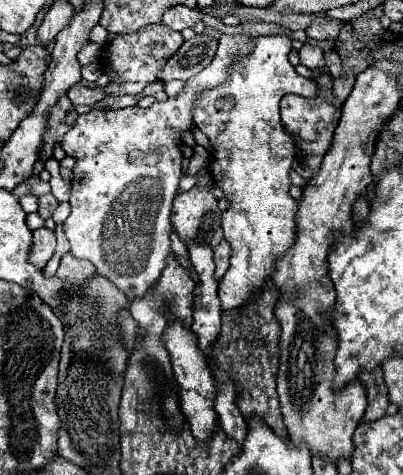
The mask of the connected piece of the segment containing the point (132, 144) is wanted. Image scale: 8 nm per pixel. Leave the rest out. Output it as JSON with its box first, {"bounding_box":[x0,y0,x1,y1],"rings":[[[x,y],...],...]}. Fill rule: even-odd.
{"bounding_box":[61,33,253,301],"rings":[[[245,33],[239,35],[221,35],[219,49],[213,57],[213,61],[193,79],[185,83],[185,89],[179,97],[167,99],[163,103],[155,103],[147,109],[141,109],[137,105],[125,107],[125,109],[93,109],[85,115],[79,115],[75,125],[69,129],[69,133],[63,135],[61,147],[65,153],[73,159],[77,159],[73,167],[73,181],[71,181],[71,213],[65,219],[65,235],[71,243],[71,251],[79,259],[87,259],[95,265],[99,275],[105,275],[109,281],[113,281],[131,301],[139,299],[147,293],[153,283],[157,283],[165,259],[171,251],[171,205],[177,195],[179,179],[183,177],[181,161],[183,153],[179,149],[179,127],[191,129],[193,125],[193,101],[197,99],[197,93],[207,87],[217,87],[227,81],[233,63],[249,55],[253,47],[253,39]]]}

